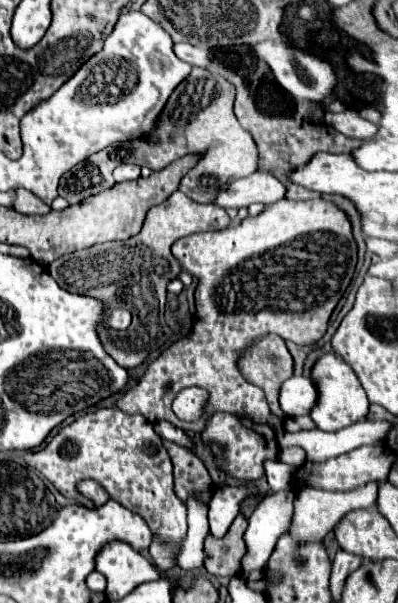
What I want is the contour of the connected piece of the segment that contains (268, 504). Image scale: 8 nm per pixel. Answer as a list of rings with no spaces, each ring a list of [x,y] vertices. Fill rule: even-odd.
[[[272,494],[268,500],[260,502],[260,510],[254,510],[250,516],[250,526],[245,531],[246,554],[240,562],[240,576],[248,578],[254,570],[264,568],[276,538],[286,532],[290,524],[290,514],[292,514],[292,494]],[[288,500],[288,504],[286,504]]]

